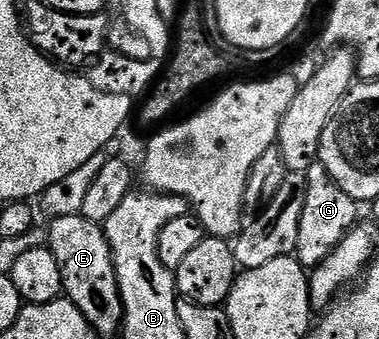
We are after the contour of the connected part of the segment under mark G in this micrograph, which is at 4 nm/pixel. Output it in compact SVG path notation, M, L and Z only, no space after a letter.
M317 161L307 169L307 187L305 188L305 212L301 212L301 232L297 232L297 248L294 257L298 258L304 268L320 266L360 221L360 203L356 202L345 188L333 176L329 176L329 168Z

